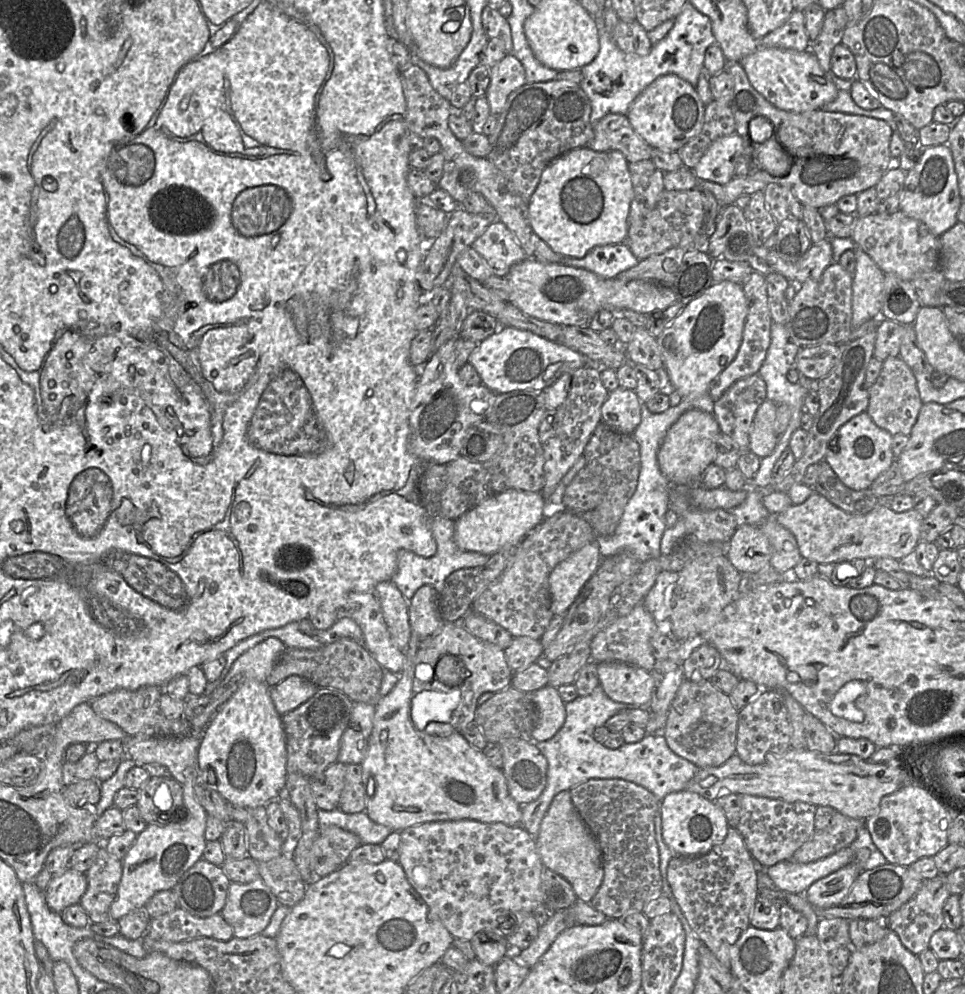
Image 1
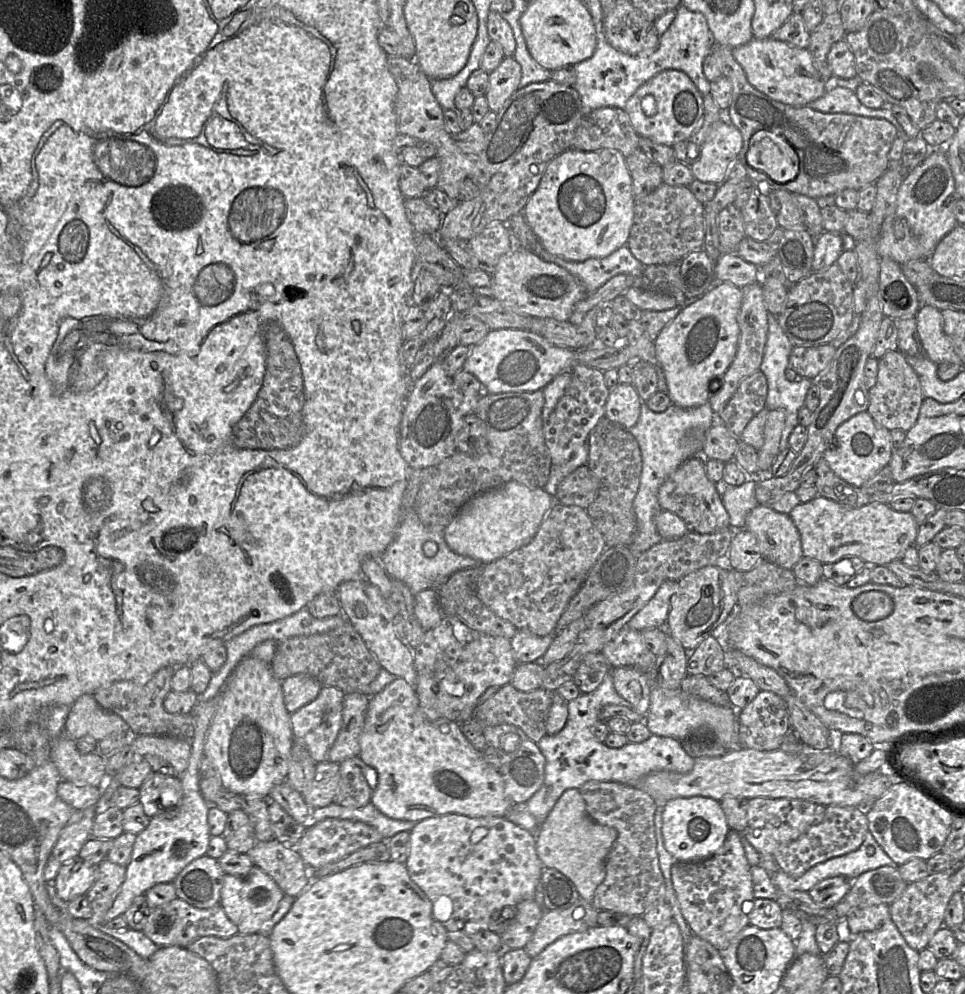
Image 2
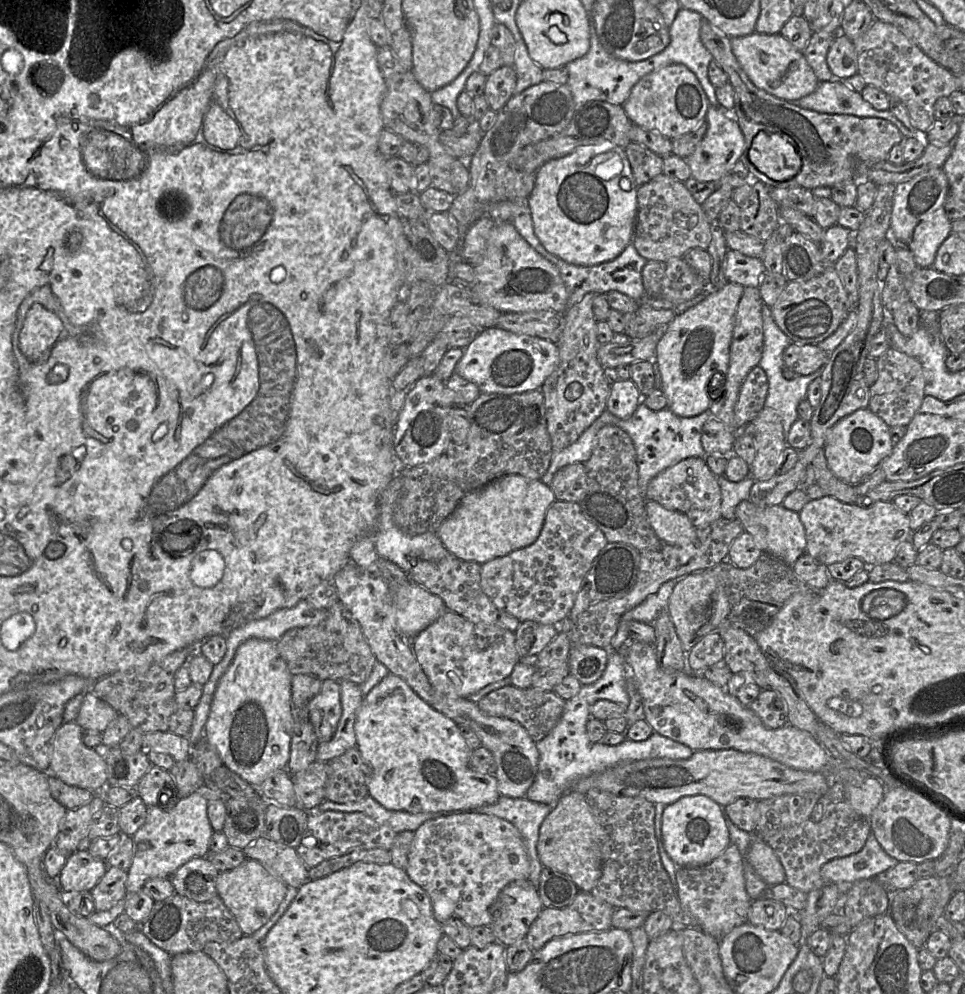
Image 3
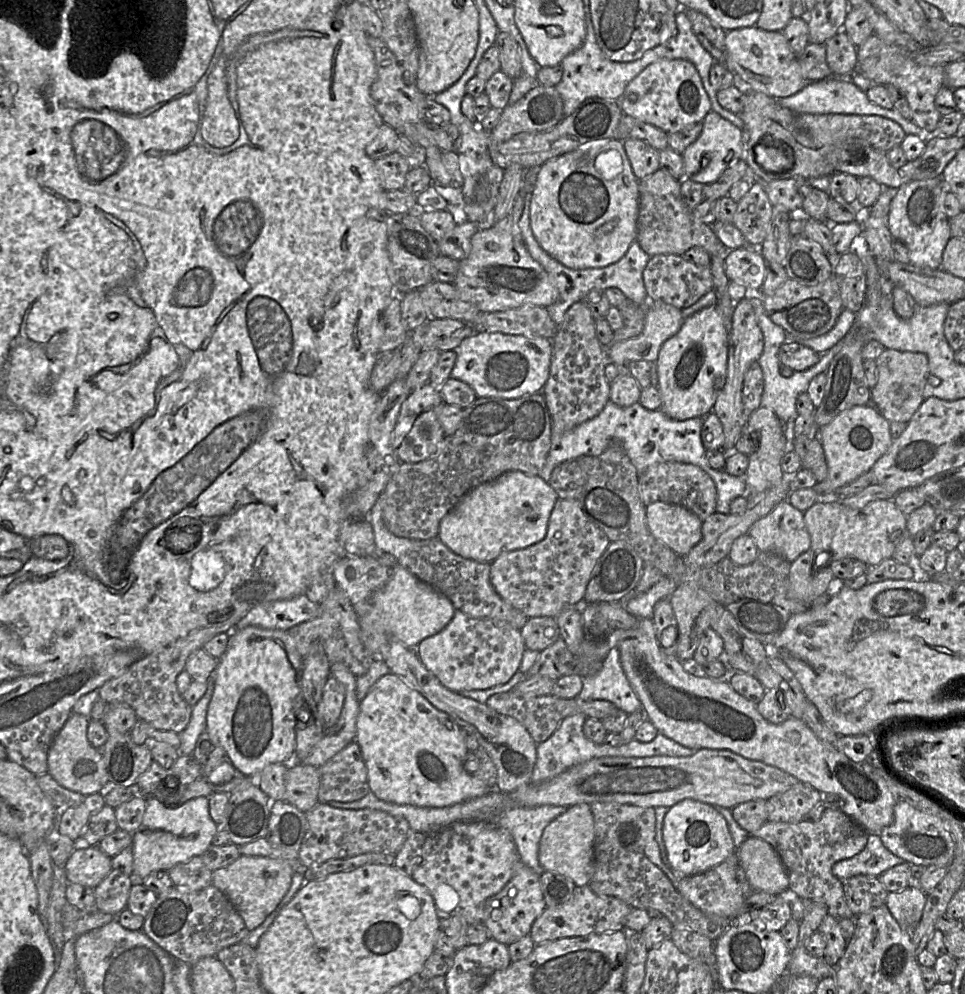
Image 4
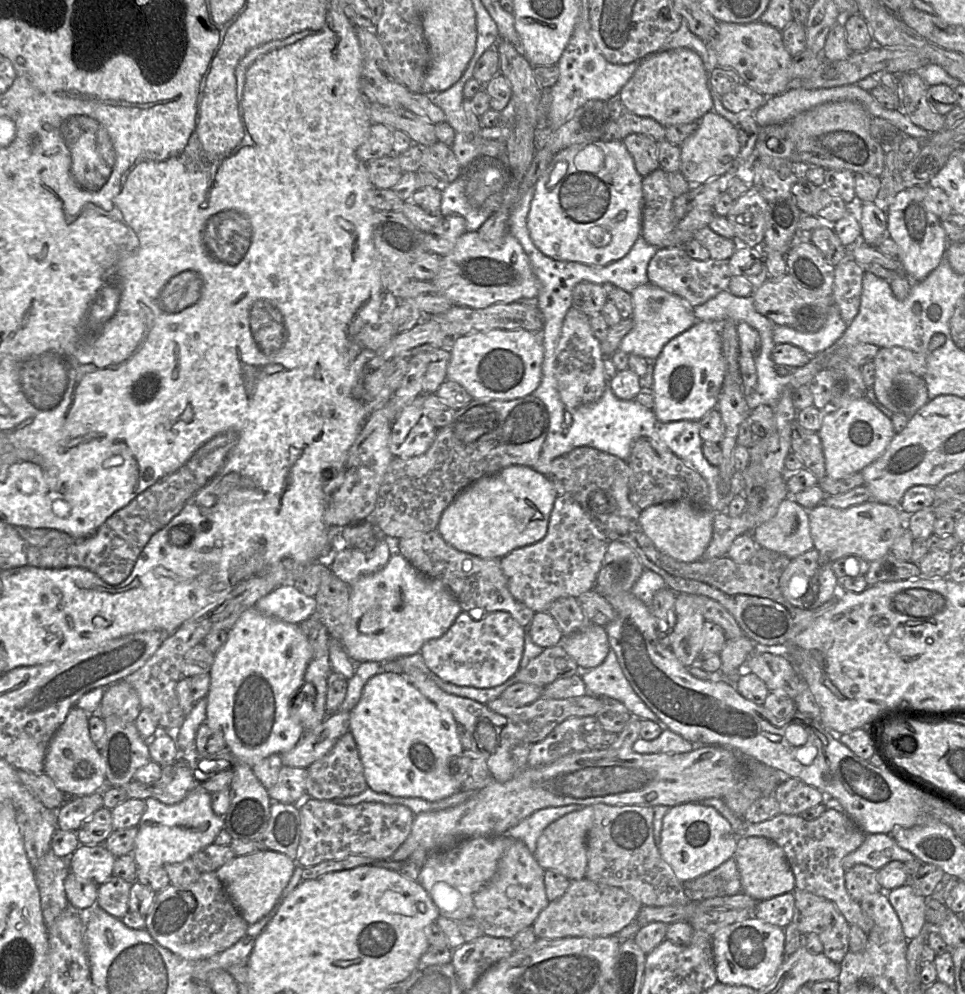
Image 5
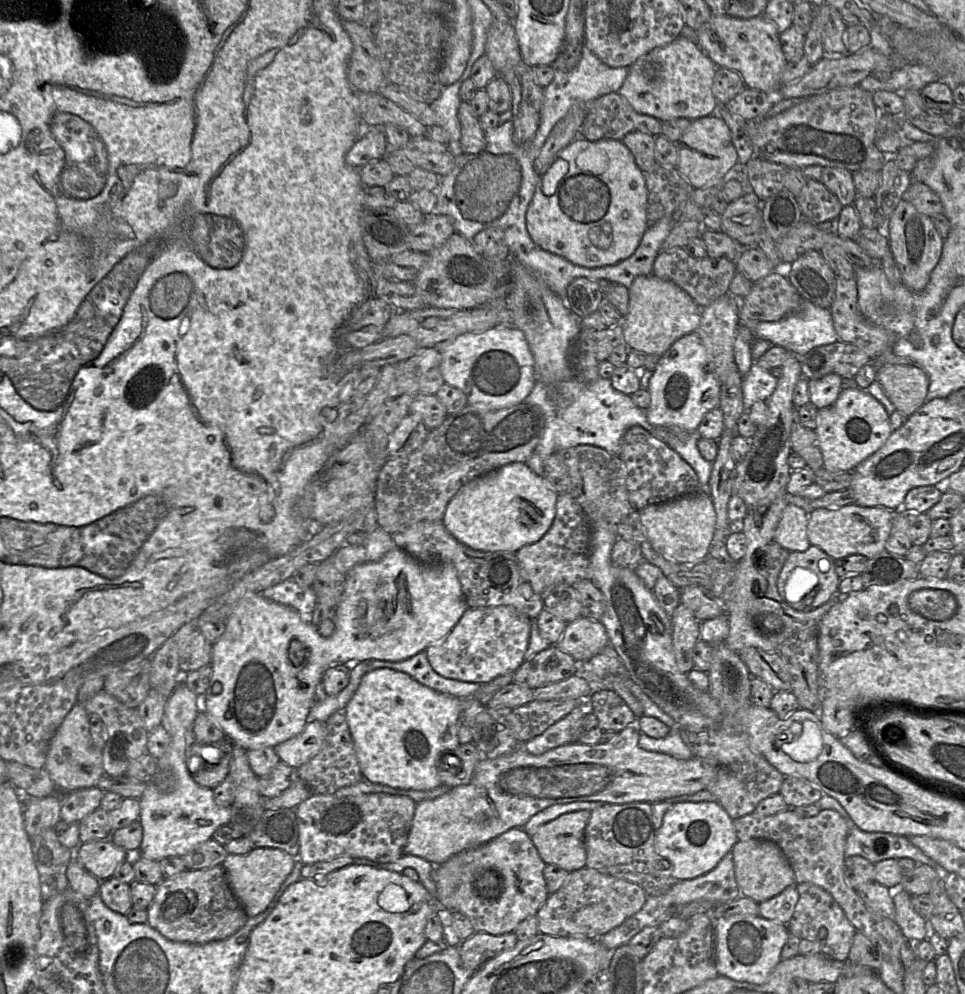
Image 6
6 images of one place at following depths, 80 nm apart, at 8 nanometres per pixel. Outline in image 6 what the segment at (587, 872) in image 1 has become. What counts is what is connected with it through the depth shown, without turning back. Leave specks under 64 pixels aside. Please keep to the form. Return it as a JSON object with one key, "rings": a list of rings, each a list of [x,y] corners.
{"rings":[[[591,811],[561,815],[541,825],[531,839],[544,863],[573,872],[586,866],[585,829]]]}

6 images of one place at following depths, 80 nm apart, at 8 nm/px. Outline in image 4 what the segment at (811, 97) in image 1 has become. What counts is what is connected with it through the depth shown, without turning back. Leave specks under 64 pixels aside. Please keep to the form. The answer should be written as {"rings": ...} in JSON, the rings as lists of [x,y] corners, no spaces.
{"rings":[[[757,26],[726,31],[725,66],[748,89],[764,93],[776,99],[791,96],[800,91],[808,81],[804,78],[796,55],[782,31],[767,31]]]}

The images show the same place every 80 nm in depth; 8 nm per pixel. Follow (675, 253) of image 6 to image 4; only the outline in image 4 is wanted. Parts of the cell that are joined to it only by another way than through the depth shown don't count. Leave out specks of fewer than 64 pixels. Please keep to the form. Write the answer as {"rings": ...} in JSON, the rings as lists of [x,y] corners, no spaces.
{"rings":[[[661,254],[651,257],[643,271],[648,301],[661,301],[683,309],[696,303],[713,288],[710,266],[697,266],[681,255]]]}

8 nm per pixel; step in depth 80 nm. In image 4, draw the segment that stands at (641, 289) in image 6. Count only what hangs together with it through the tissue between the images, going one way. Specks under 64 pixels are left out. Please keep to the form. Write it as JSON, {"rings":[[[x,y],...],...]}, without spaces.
{"rings":[[[648,301],[646,306],[646,319],[642,333],[635,338],[622,342],[613,342],[606,349],[607,361],[615,365],[633,361],[656,362],[663,343],[674,336],[681,328],[684,321],[682,309],[661,301]]]}

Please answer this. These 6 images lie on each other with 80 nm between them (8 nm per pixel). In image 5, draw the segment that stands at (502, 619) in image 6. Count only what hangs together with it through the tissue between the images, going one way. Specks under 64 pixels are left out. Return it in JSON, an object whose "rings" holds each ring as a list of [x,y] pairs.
{"rings":[[[462,610],[449,630],[440,638],[427,641],[419,653],[427,667],[445,682],[493,688],[514,677],[520,669],[525,634],[526,628],[505,611],[482,614]]]}

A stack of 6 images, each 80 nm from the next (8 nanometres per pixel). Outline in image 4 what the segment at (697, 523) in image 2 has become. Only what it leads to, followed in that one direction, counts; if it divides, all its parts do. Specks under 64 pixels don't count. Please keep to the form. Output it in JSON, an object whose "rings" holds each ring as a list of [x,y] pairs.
{"rings":[[[667,461],[650,465],[638,476],[638,490],[645,506],[656,501],[676,504],[693,512],[702,521],[716,512],[715,483],[704,470],[690,463]]]}

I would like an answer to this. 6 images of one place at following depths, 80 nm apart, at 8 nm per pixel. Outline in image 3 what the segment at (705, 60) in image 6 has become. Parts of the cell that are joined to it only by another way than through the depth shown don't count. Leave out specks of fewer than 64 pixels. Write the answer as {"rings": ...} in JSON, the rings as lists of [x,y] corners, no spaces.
{"rings":[[[670,64],[643,76],[622,105],[630,121],[670,140],[696,129],[710,103],[696,75],[683,64]]]}

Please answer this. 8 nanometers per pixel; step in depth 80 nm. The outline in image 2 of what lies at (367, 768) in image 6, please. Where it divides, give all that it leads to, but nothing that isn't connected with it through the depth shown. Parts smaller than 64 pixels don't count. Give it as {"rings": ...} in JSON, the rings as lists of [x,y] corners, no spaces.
{"rings":[[[395,677],[381,692],[371,695],[360,737],[360,758],[375,770],[375,787],[370,802],[384,815],[397,820],[421,821],[446,814],[472,818],[504,817],[512,802],[505,793],[505,782],[461,731],[461,725],[446,718],[430,720],[424,714],[415,688],[404,678]]]}

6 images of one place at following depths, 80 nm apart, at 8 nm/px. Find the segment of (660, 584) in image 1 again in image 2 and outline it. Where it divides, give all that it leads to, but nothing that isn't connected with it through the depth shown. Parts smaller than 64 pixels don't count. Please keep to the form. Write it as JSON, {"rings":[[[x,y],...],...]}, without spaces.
{"rings":[[[664,581],[653,597],[627,623],[632,629],[665,628],[670,608],[670,598],[677,589],[678,581]]]}

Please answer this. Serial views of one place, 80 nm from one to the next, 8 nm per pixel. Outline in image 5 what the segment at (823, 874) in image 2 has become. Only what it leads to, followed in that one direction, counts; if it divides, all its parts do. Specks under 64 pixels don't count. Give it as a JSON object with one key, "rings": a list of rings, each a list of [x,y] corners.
{"rings":[[[866,834],[864,842],[845,856],[842,867],[846,871],[857,864],[864,864],[876,871],[892,861],[902,863],[916,859],[910,852],[898,846],[889,834]]]}

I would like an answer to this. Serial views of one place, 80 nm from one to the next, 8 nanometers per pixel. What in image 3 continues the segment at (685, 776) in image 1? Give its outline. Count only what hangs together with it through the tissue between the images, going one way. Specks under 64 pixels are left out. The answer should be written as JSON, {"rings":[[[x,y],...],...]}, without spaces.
{"rings":[[[609,650],[607,666],[600,679],[592,684],[582,685],[579,693],[566,701],[557,725],[546,737],[536,743],[539,752],[538,771],[527,792],[528,800],[555,807],[560,797],[572,790],[578,780],[618,764],[652,758],[681,760],[693,755],[694,751],[688,746],[656,732],[653,732],[646,740],[632,741],[626,738],[618,745],[606,745],[589,739],[586,724],[591,718],[591,707],[597,701],[608,700],[624,707],[629,706],[630,699],[626,690],[627,677],[628,671],[623,652]]]}

